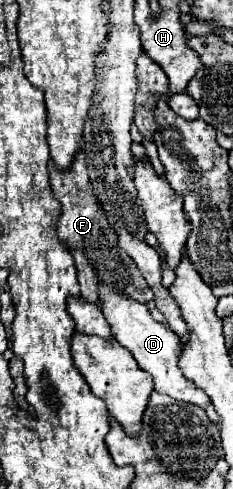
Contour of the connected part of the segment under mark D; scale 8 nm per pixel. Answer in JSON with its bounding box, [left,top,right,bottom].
[98,282,210,408]

